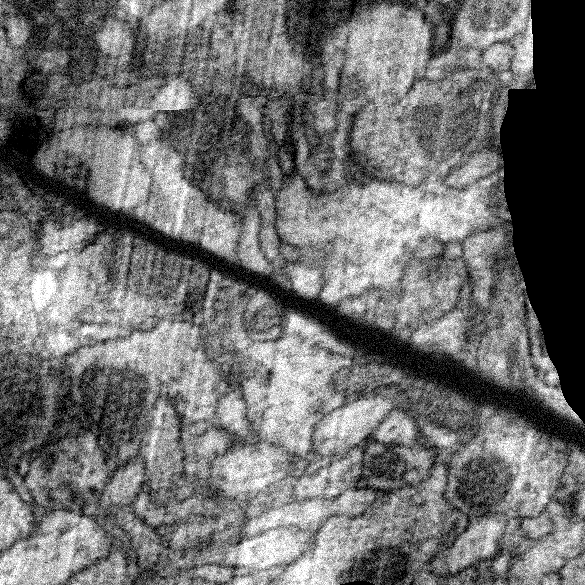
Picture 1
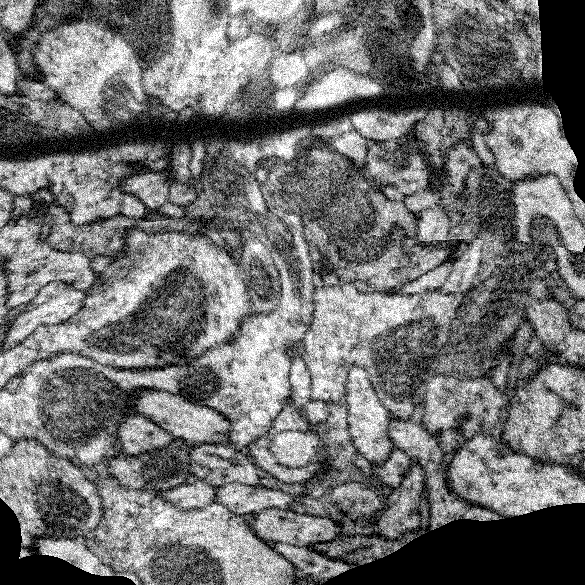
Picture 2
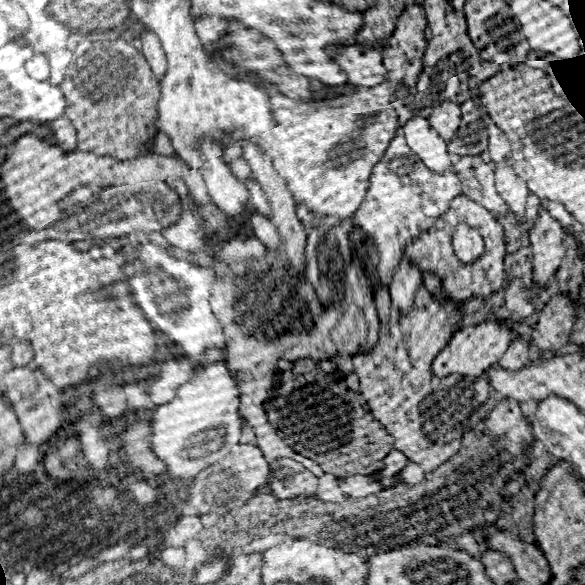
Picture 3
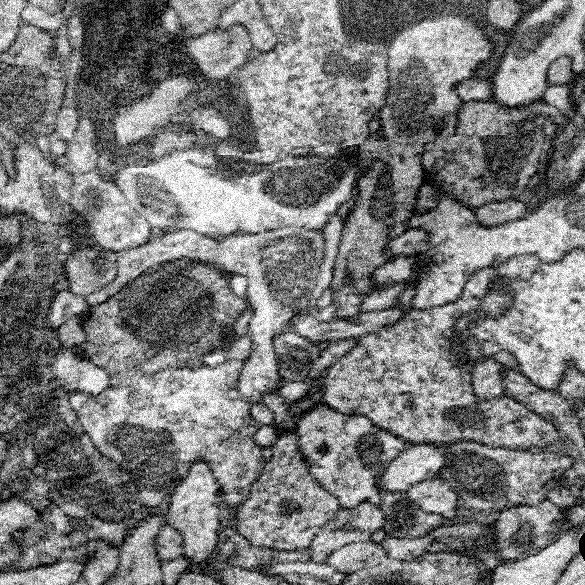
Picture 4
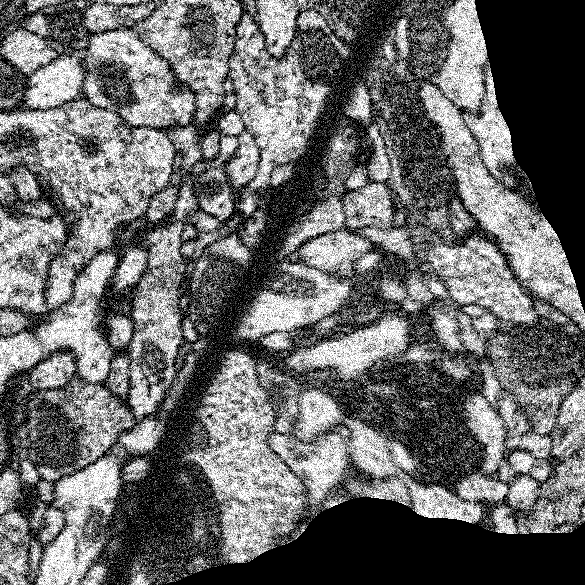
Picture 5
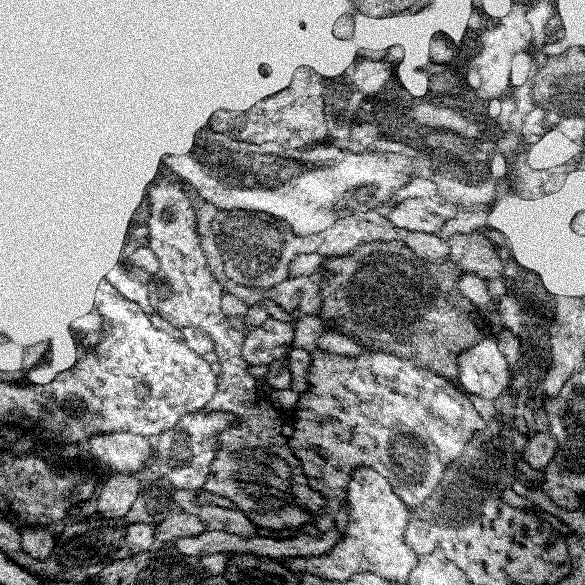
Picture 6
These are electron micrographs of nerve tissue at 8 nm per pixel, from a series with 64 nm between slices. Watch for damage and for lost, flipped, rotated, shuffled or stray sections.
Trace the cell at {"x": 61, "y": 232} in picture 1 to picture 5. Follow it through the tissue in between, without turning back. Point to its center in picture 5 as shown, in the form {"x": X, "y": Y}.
{"x": 371, "y": 207}

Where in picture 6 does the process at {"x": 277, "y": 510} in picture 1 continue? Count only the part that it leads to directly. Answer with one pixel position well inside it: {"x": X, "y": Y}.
{"x": 182, "y": 525}

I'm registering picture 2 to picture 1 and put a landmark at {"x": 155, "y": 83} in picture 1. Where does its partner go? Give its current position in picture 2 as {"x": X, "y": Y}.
{"x": 298, "y": 45}

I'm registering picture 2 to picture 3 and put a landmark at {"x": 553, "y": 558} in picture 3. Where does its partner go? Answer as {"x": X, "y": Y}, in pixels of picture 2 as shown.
{"x": 582, "y": 381}

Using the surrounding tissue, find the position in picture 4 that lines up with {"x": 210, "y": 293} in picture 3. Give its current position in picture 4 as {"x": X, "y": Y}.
{"x": 303, "y": 227}

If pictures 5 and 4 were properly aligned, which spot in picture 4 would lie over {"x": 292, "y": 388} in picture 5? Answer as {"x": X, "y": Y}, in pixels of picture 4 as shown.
{"x": 224, "y": 94}

